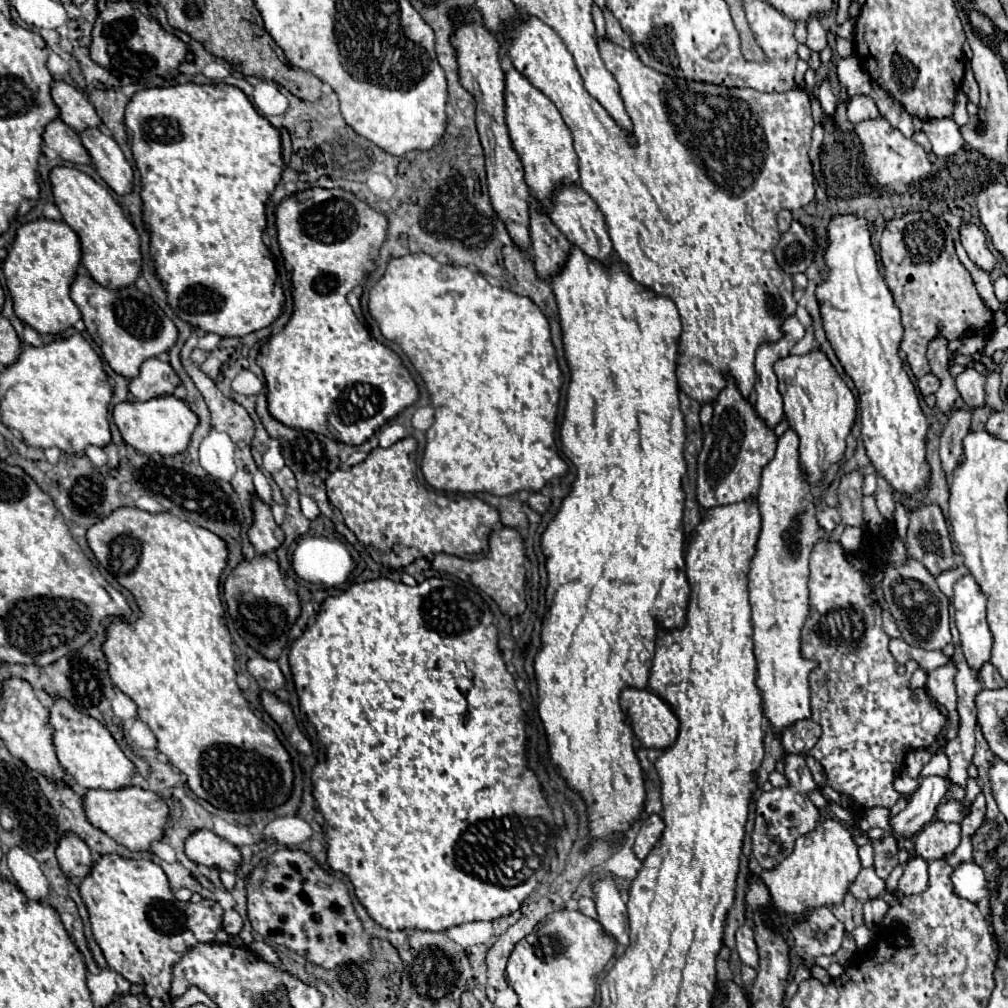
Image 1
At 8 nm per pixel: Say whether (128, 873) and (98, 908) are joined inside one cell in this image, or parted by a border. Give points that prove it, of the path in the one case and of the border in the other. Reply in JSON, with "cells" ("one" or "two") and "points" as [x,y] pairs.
{"cells":"one","points":[[104,883],[103,905]]}

